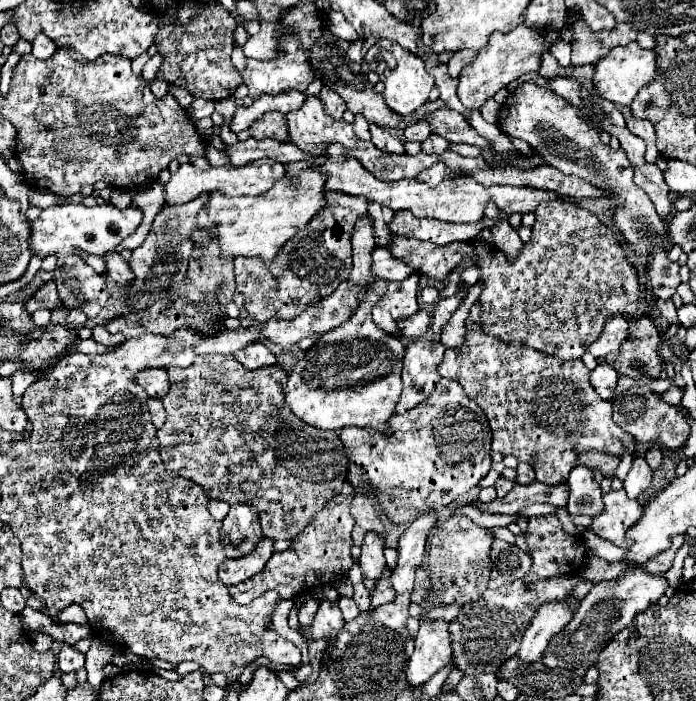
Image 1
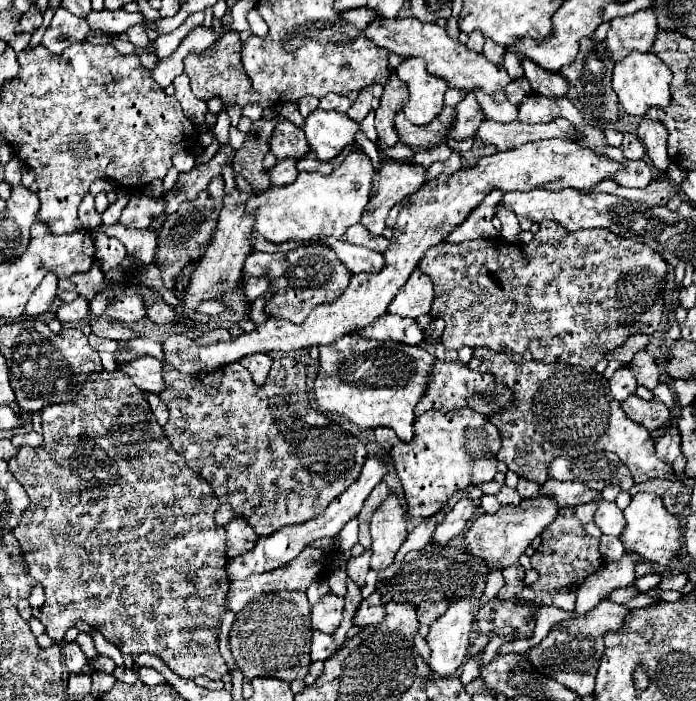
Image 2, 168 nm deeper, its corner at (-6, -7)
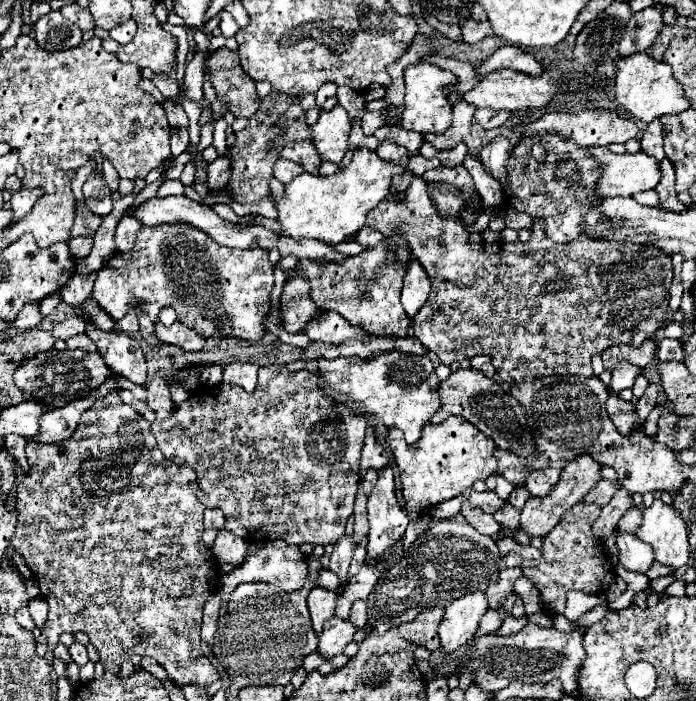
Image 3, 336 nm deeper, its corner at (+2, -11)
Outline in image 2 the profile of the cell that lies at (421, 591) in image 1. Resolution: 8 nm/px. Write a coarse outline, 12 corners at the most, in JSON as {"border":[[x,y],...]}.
{"border":[[449,600],[421,602],[417,618],[421,624],[431,624],[449,606]]}

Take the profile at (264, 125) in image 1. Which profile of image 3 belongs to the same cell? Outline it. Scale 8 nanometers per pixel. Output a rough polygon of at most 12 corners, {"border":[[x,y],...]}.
{"border":[[311,140],[287,144],[281,156],[317,174],[321,156]]}

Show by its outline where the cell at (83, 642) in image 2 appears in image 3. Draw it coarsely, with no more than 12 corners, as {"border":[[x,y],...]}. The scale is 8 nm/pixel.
{"border":[[79,642],[69,646],[69,654],[77,666],[89,662],[85,646]]}

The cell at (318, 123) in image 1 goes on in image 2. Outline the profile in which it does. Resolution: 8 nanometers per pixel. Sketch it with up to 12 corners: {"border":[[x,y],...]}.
{"border":[[321,108],[303,124],[311,152],[329,162],[355,140],[357,122]]}

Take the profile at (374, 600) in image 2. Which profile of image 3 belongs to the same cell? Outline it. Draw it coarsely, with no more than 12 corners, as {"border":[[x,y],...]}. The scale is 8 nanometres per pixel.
{"border":[[327,620],[317,652],[325,660],[341,654],[357,628],[349,620]]}

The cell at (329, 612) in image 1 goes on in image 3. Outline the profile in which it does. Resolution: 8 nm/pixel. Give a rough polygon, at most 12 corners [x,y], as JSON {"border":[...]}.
{"border":[[325,588],[309,592],[307,606],[315,634],[333,616],[337,594]]}

